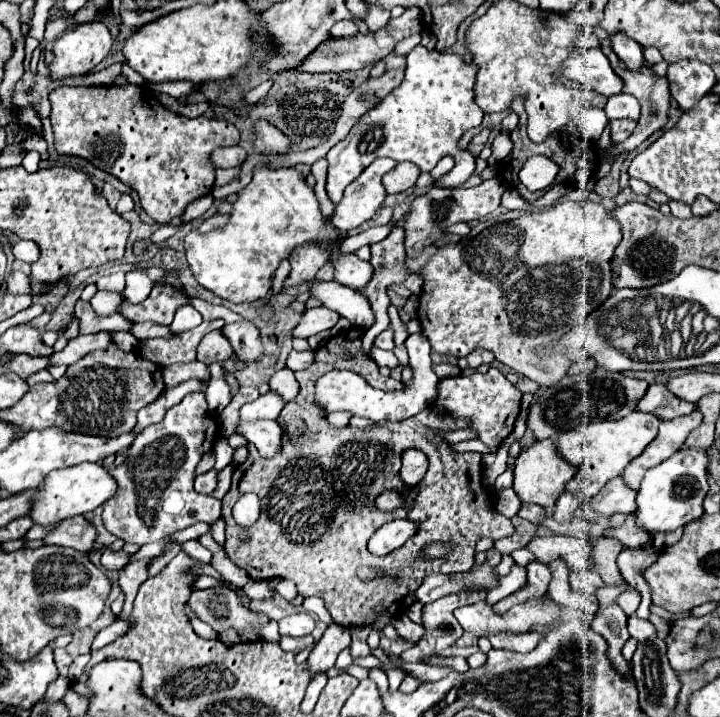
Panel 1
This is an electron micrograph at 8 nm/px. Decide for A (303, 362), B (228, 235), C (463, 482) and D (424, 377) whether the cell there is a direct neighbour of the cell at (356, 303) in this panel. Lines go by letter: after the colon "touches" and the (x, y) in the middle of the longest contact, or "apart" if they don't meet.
A: apart
B: touches (345, 285)
C: touches (359, 327)
D: apart

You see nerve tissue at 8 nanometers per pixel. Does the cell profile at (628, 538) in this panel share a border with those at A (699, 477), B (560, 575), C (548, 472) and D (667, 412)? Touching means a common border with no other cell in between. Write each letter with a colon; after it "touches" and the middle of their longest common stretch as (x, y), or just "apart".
A: touches (641, 528)
B: apart
C: apart
D: apart

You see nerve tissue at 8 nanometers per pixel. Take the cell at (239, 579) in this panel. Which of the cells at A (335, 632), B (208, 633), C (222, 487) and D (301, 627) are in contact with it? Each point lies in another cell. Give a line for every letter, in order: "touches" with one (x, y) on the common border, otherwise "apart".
A: apart
B: apart
C: apart
D: apart

